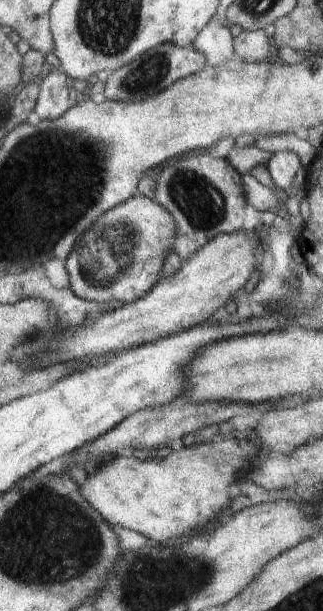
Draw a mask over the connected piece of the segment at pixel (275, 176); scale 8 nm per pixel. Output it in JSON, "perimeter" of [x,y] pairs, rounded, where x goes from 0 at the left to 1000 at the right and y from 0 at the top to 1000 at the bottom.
{"perimeter":[[[851,249],[824,272],[861,311],[885,314],[901,322],[929,318],[929,311],[913,311],[907,301],[907,293],[935,272],[932,262],[913,250]]]}

